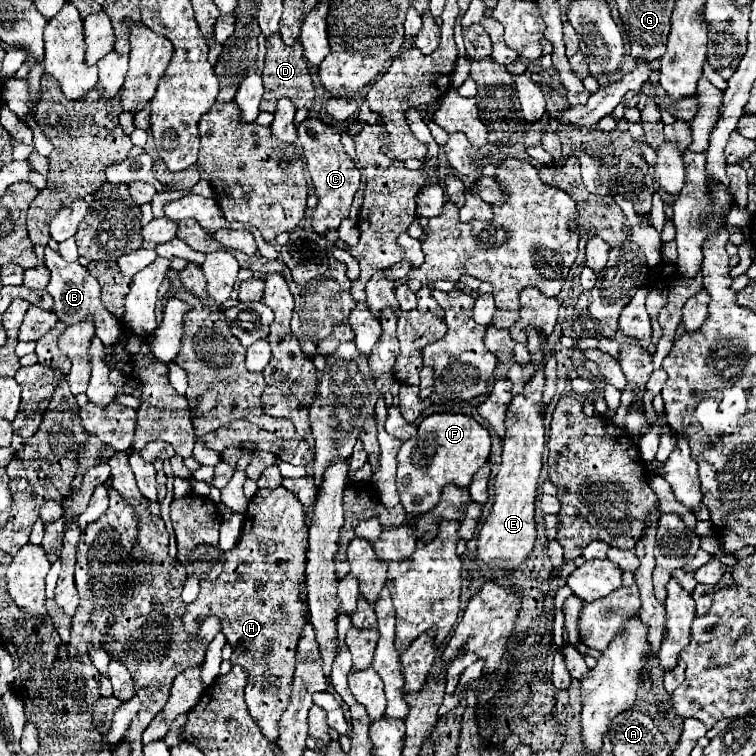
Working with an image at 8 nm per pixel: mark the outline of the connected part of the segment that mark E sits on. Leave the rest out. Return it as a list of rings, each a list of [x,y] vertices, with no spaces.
[[[540,368],[524,386],[520,394],[516,394],[506,412],[506,436],[504,436],[504,452],[498,476],[494,480],[494,508],[480,530],[478,538],[478,558],[486,564],[502,564],[508,570],[520,566],[532,552],[536,540],[536,520],[534,520],[534,500],[538,492],[538,476],[542,468],[544,454],[544,410],[542,410],[542,392],[544,392],[544,368]]]

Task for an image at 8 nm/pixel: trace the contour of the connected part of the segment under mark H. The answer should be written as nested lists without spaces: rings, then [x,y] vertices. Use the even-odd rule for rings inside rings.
[[[284,486],[274,490],[258,490],[256,496],[250,500],[246,510],[244,528],[238,544],[228,550],[224,570],[214,582],[200,582],[200,594],[198,598],[188,604],[184,614],[184,628],[186,632],[196,632],[200,622],[208,616],[218,616],[222,620],[222,632],[226,634],[228,644],[232,646],[230,662],[242,666],[248,672],[248,686],[246,686],[246,704],[254,720],[258,722],[262,734],[274,742],[278,738],[278,720],[282,712],[286,710],[286,704],[290,700],[290,688],[292,688],[292,674],[294,674],[294,654],[296,654],[296,642],[298,634],[306,622],[306,612],[302,610],[304,604],[298,600],[298,590],[302,584],[302,574],[306,568],[306,512],[300,500],[286,490]]]

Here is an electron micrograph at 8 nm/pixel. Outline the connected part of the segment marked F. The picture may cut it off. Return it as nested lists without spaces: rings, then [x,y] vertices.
[[[434,412],[426,416],[418,434],[406,440],[398,452],[398,492],[404,510],[410,512],[428,512],[438,504],[442,488],[454,482],[460,488],[468,488],[472,476],[482,468],[490,456],[490,434],[488,430],[466,414],[448,414]]]

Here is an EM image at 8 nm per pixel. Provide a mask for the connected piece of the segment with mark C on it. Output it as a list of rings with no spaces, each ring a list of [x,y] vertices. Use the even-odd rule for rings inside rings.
[[[306,118],[298,126],[298,142],[304,148],[308,172],[318,196],[318,206],[314,210],[312,226],[320,236],[324,236],[326,230],[338,230],[340,222],[348,218],[348,210],[352,206],[354,194],[360,184],[360,172],[354,168],[352,158],[344,152],[338,130],[324,124],[320,118]]]

